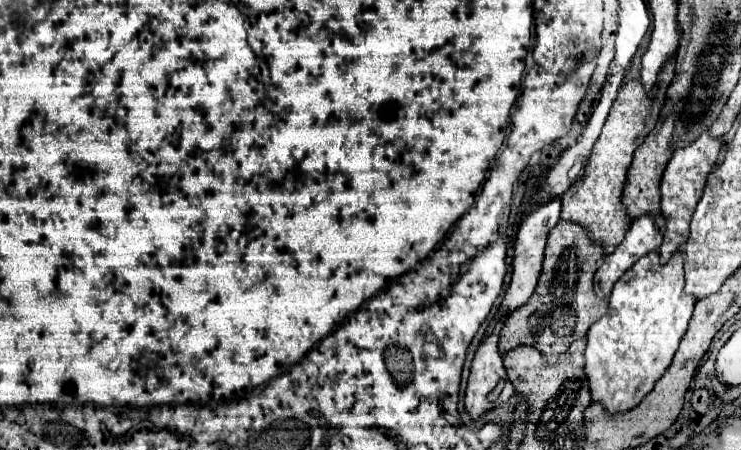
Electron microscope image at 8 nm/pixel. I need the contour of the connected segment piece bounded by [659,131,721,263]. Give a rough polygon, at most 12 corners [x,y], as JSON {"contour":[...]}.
{"contour":[[709,131],[677,149],[661,179],[667,263],[687,241],[691,215],[717,163]]}

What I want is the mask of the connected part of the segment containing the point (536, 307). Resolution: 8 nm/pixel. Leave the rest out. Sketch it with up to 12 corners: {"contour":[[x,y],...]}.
{"contour":[[559,221],[533,297],[507,317],[499,351],[551,363],[607,313],[603,249]]}

